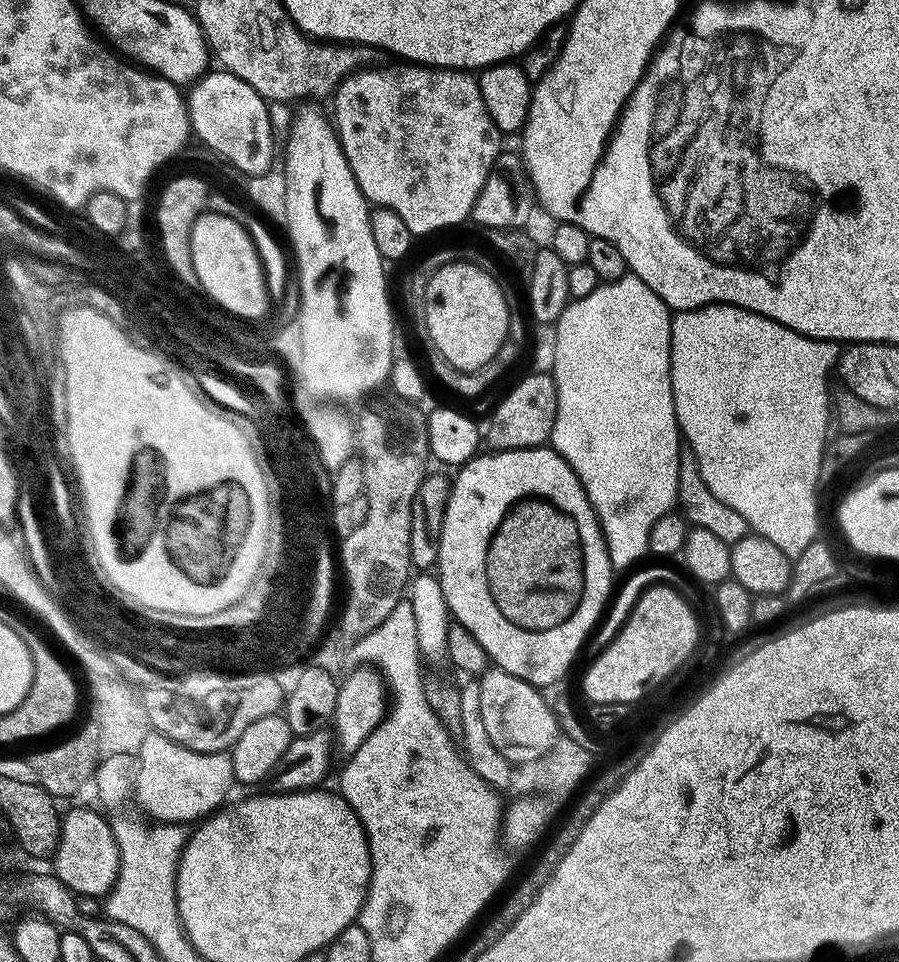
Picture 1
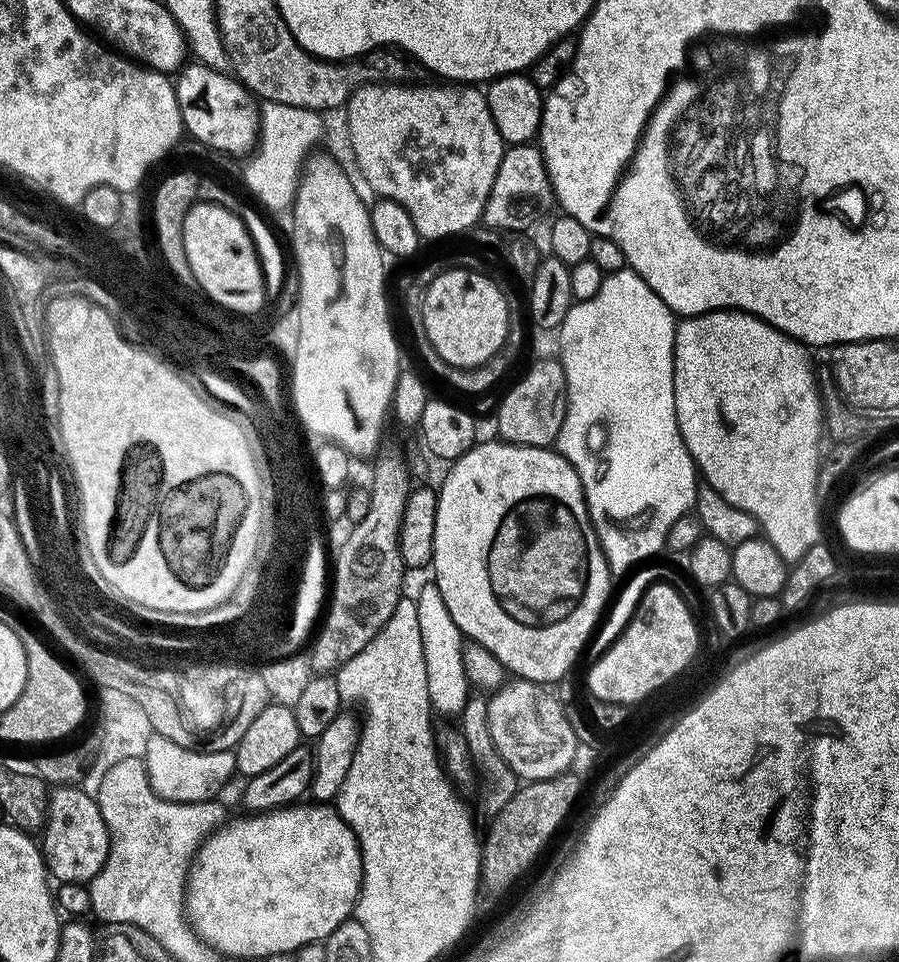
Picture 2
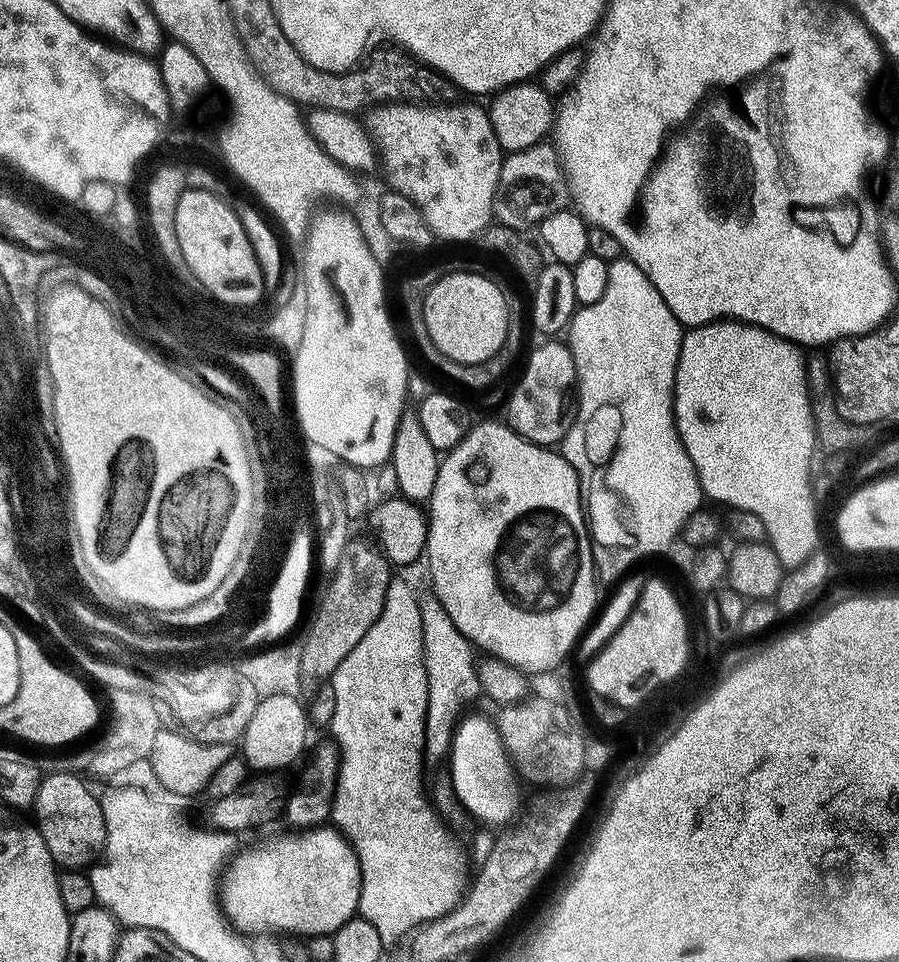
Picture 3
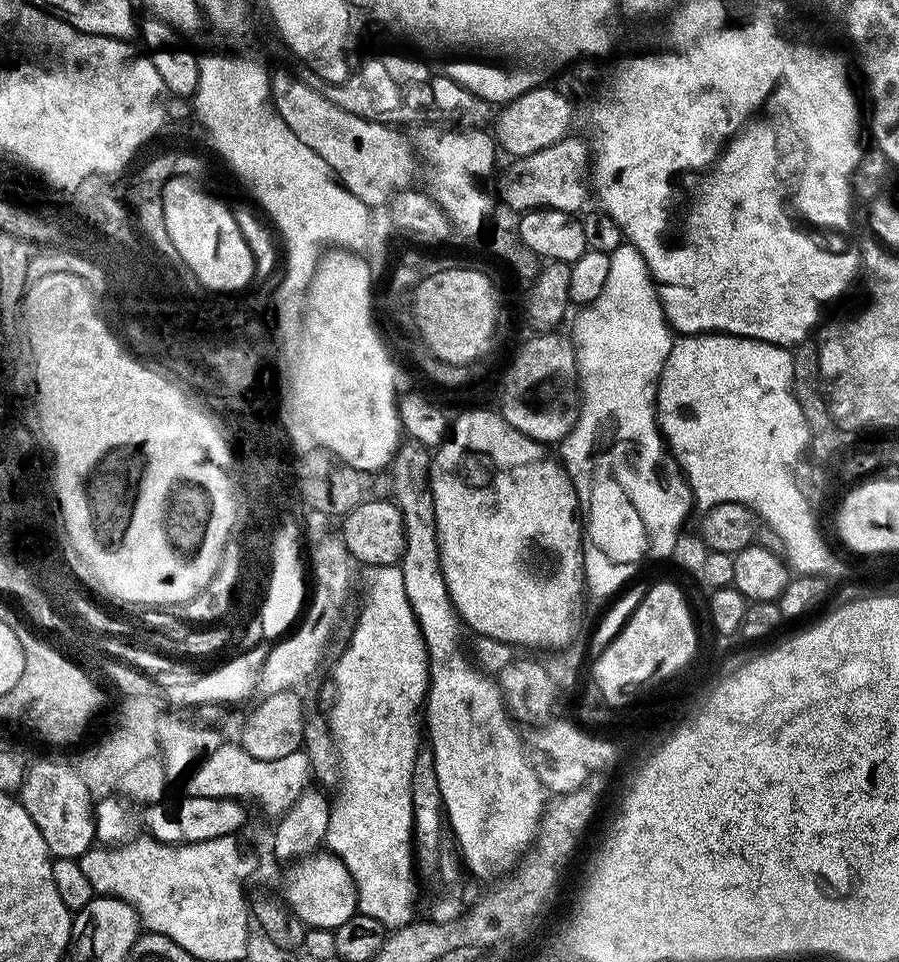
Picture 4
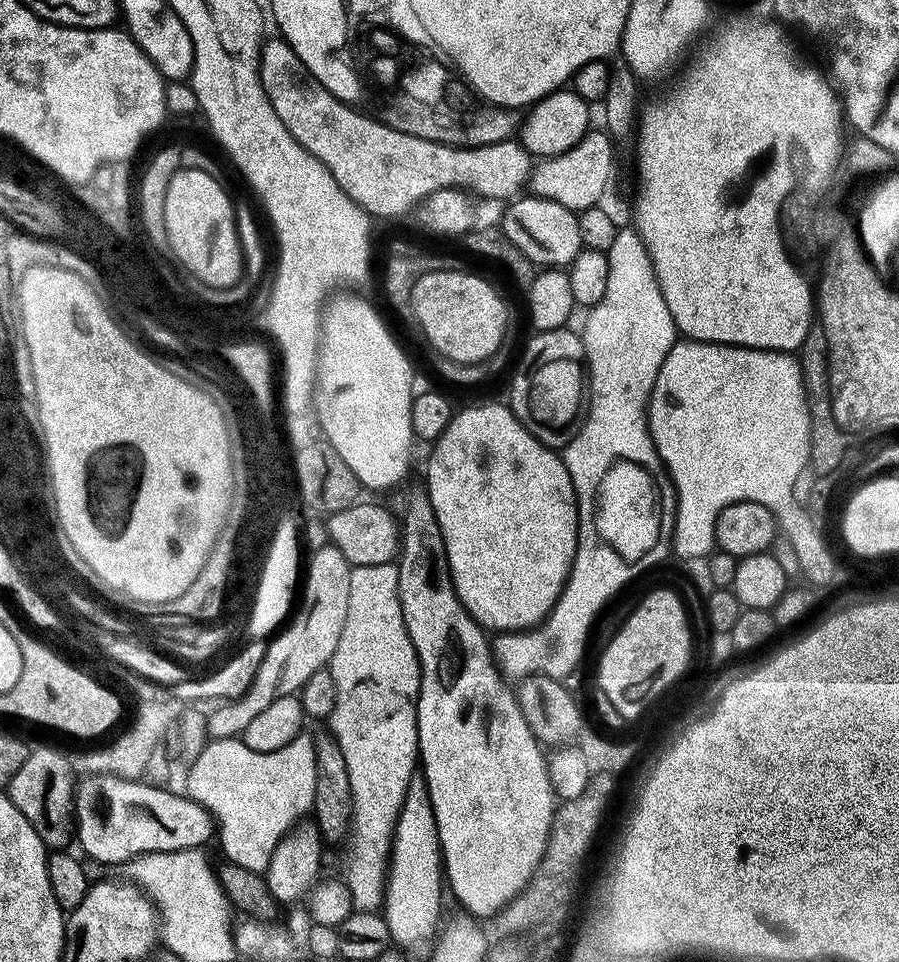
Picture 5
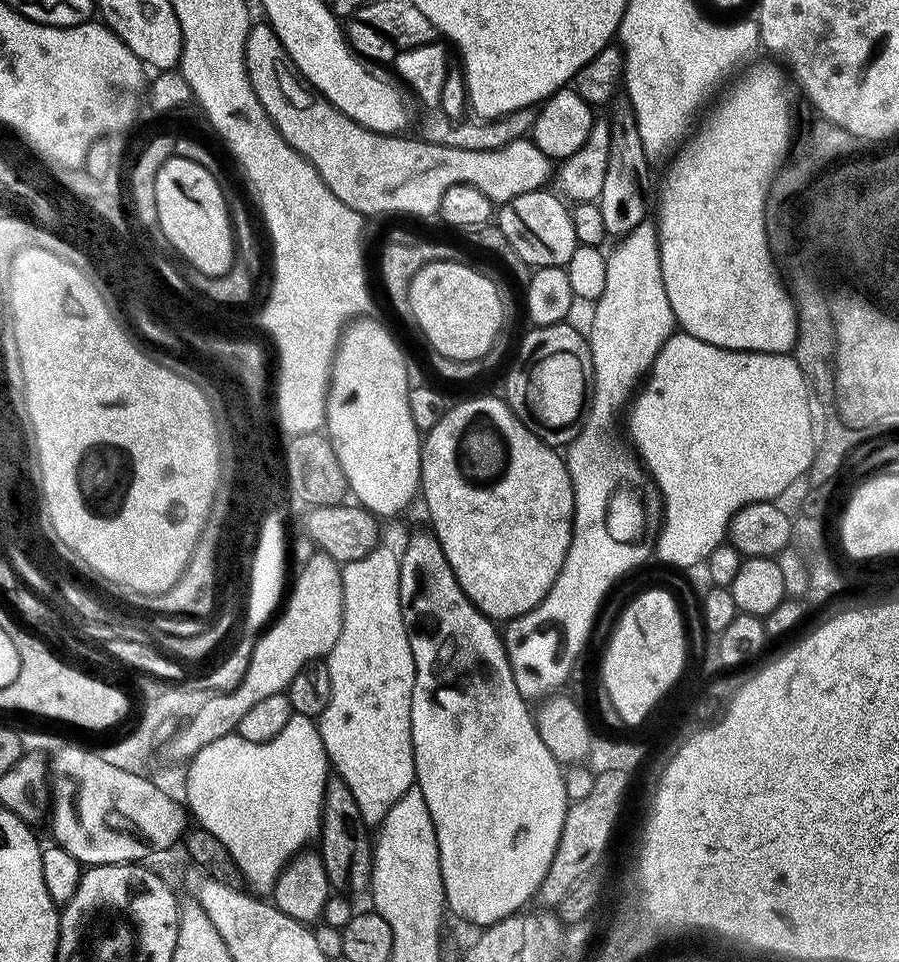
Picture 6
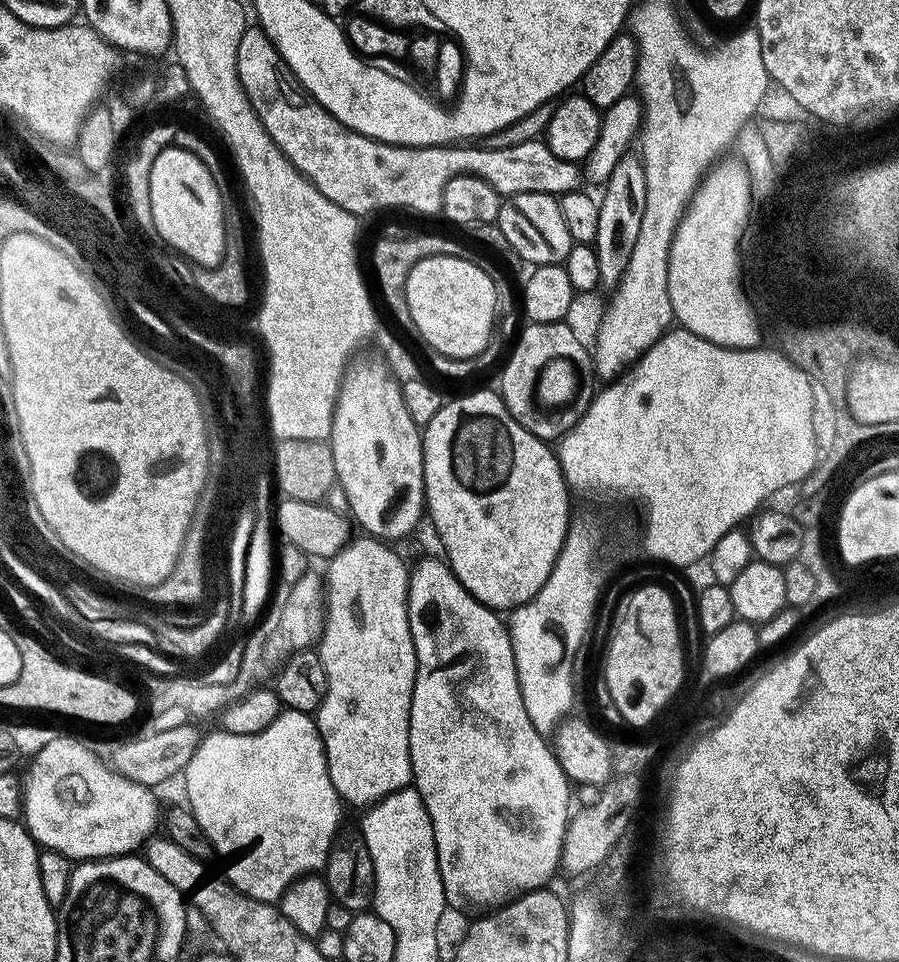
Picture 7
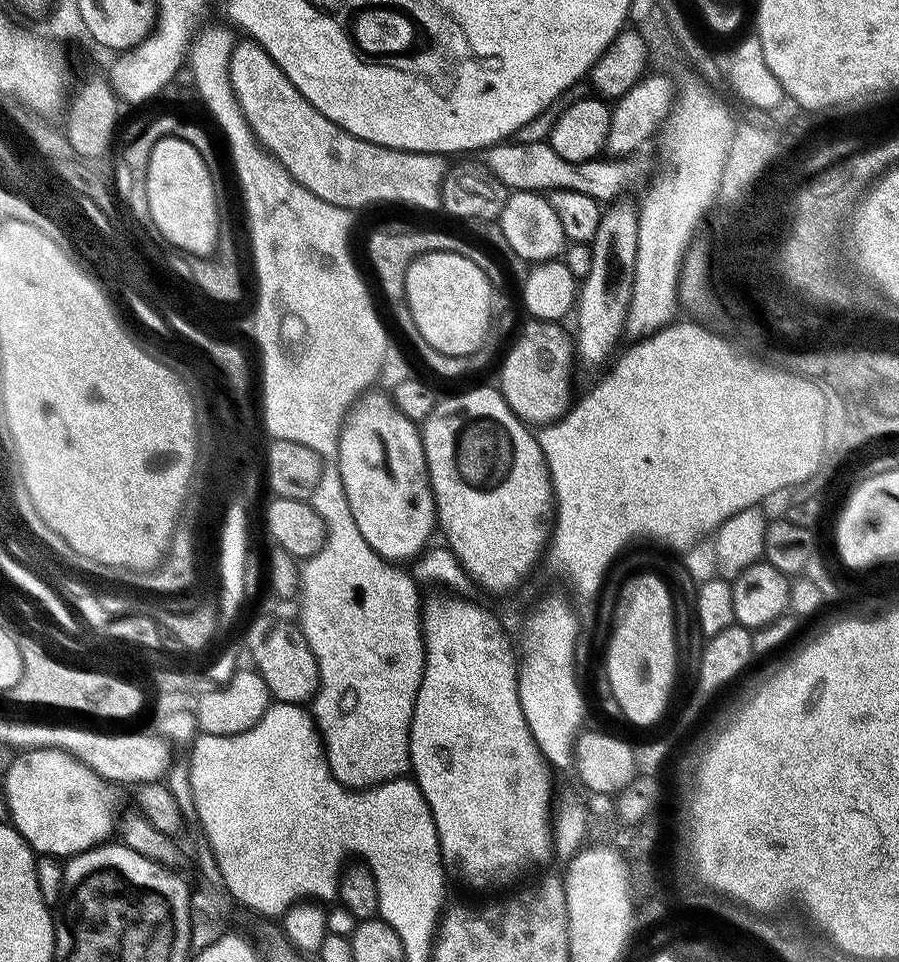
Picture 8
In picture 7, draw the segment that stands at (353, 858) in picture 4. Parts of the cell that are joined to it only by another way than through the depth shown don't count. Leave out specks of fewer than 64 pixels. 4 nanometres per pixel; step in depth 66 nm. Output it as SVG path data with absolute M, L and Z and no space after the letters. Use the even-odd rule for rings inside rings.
M360 534L360 537L349 539L348 543L340 549L338 555L327 561L328 574L326 572L326 619L324 630L318 641L318 655L322 666L326 670L326 698L322 706L314 713L314 719L320 737L324 743L324 753L328 759L328 773L334 790L340 796L345 805L367 809L375 806L391 792L397 792L399 788L407 788L412 784L412 763L410 762L410 706L414 694L414 682L416 681L416 655L414 654L414 638L410 638L410 622L408 621L408 573L409 565L404 565L404 560L395 552L395 547L389 546L383 540L377 540L375 536Z

